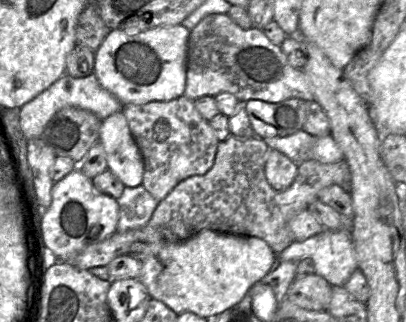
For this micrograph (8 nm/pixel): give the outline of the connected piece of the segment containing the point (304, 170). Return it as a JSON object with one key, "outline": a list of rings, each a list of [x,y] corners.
{"outline":[[[230,135],[219,142],[211,169],[203,175],[188,177],[177,184],[163,200],[158,202],[151,219],[144,227],[124,232],[115,231],[104,240],[88,245],[72,258],[57,263],[69,263],[76,268],[86,270],[96,266],[106,266],[115,257],[130,254],[130,248],[137,243],[150,245],[161,242],[182,242],[202,230],[258,237],[267,242],[278,255],[295,241],[290,228],[292,218],[299,212],[307,210],[312,202],[317,201],[320,191],[326,187],[337,185],[350,193],[352,177],[348,163],[344,159],[328,164],[305,160],[298,163],[298,172],[293,183],[287,189],[277,191],[270,186],[265,175],[268,149],[269,146],[264,140],[257,136],[239,138]]]}

